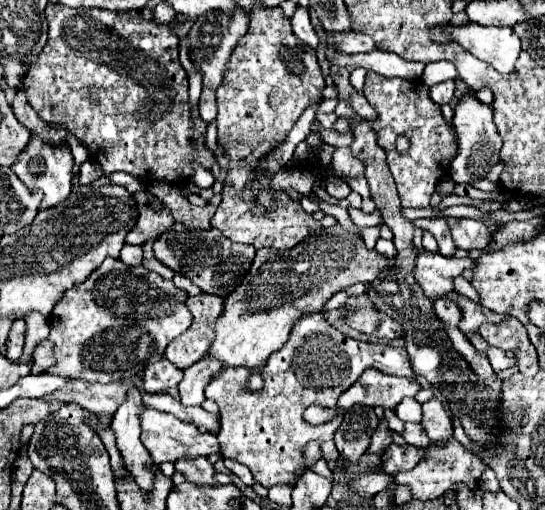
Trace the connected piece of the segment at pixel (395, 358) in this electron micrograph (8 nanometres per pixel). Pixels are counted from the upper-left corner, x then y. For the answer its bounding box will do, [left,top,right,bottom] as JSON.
[206,314,416,488]

